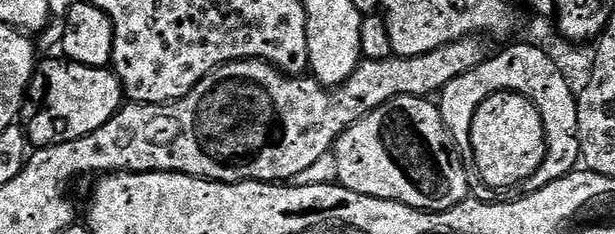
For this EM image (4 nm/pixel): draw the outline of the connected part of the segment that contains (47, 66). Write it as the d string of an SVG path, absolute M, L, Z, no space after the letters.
M41 58L37 62L28 93L24 96L22 128L29 144L36 149L78 141L78 137L102 129L125 102L122 85L108 67L87 67L60 59Z

